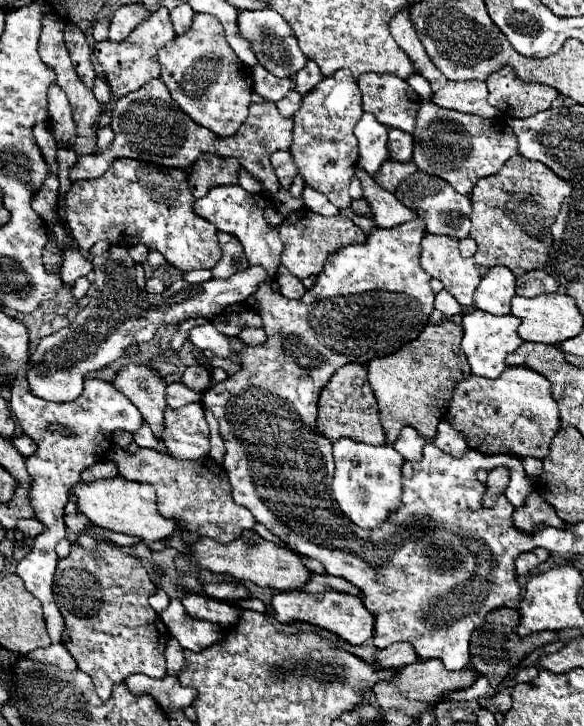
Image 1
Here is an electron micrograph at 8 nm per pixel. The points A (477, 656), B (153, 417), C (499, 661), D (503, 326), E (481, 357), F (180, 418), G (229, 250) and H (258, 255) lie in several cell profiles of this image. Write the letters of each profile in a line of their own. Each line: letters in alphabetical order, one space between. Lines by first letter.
A C
B
D E
F
G
H

